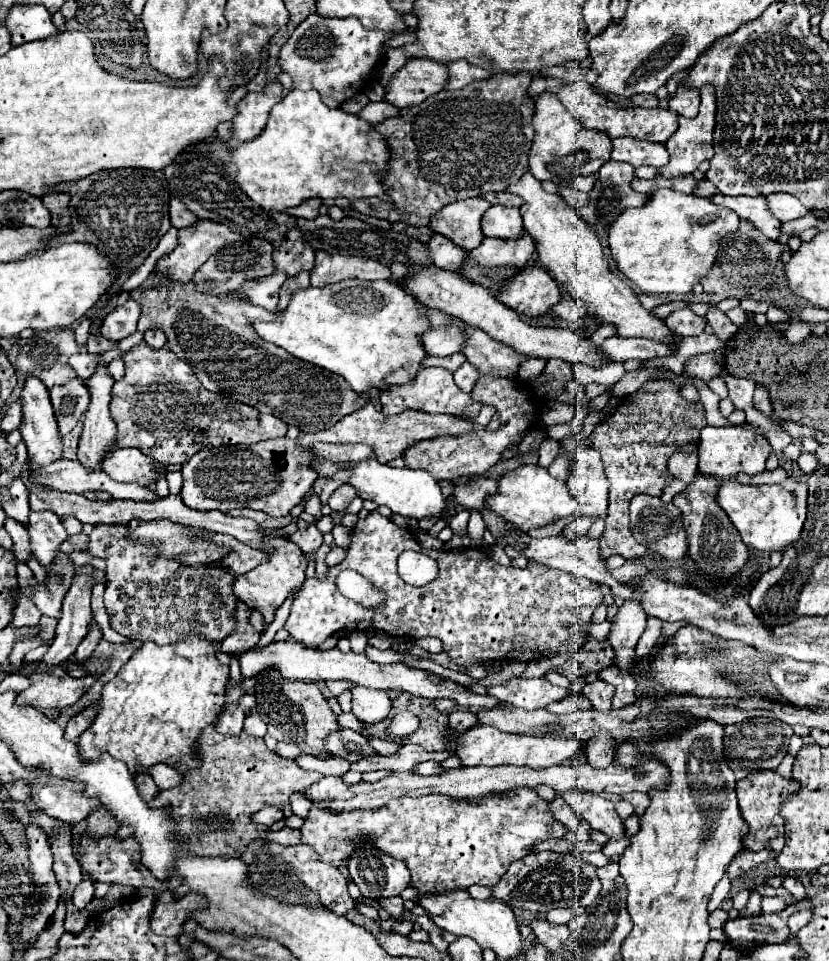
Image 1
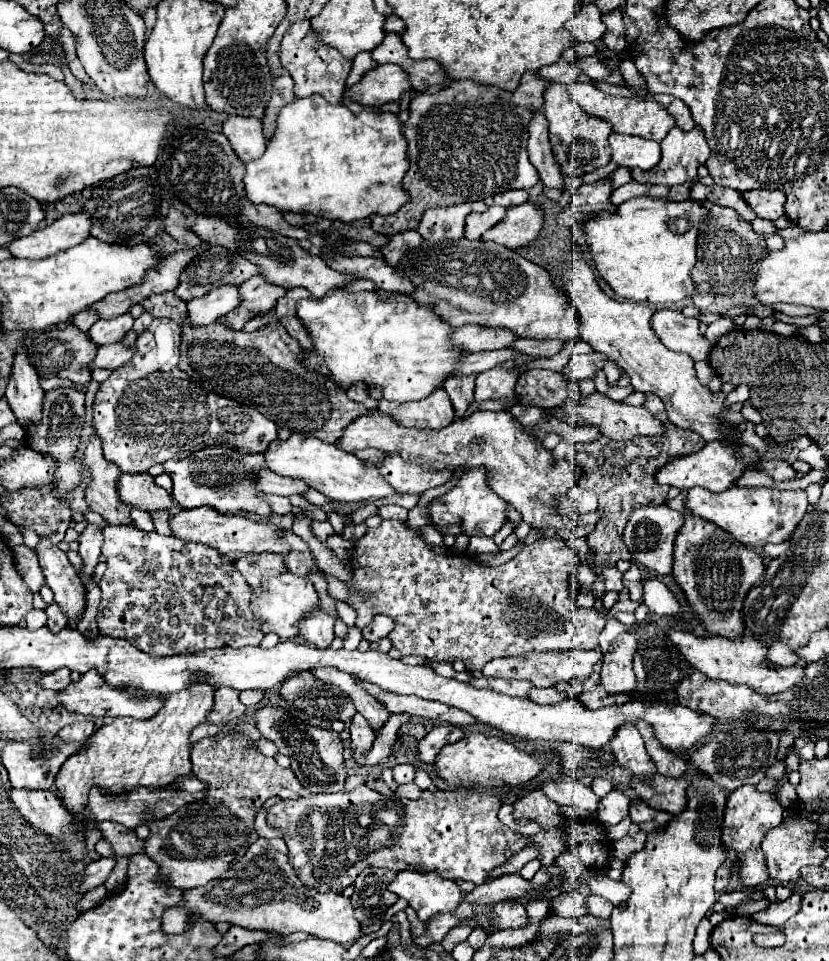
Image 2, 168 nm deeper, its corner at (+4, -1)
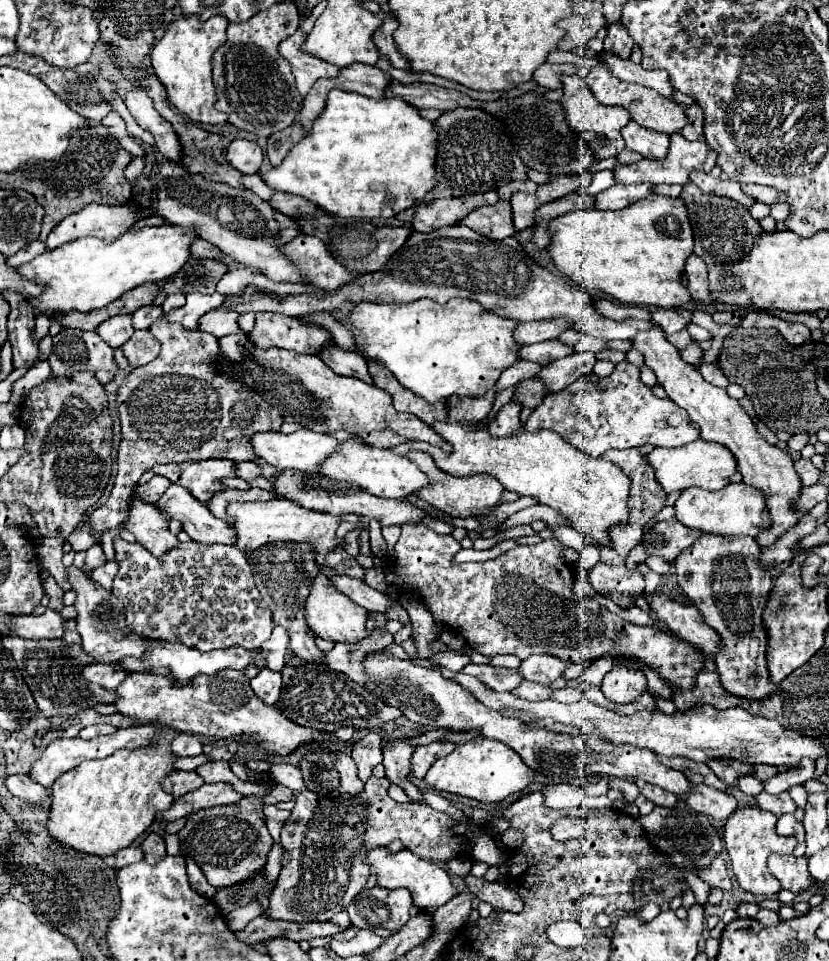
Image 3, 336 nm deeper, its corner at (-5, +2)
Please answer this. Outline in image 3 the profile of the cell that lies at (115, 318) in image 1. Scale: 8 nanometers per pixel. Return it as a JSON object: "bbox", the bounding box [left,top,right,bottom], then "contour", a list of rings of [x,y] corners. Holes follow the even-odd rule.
{"bbox":[97,315,133,347],"contour":[[[117,315],[107,319],[105,323],[101,323],[97,327],[97,333],[113,347],[121,347],[123,343],[127,343],[127,339],[131,339],[133,335],[133,325],[131,325],[131,315]]]}

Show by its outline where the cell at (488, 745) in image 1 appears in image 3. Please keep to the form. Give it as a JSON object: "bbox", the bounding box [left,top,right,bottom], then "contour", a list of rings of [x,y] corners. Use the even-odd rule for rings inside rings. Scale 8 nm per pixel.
{"bbox":[423,737,533,803],"contour":[[[475,737],[463,745],[457,745],[447,757],[435,761],[423,781],[435,791],[455,793],[481,803],[499,803],[511,793],[525,789],[533,781],[533,771],[505,743],[487,737]]]}

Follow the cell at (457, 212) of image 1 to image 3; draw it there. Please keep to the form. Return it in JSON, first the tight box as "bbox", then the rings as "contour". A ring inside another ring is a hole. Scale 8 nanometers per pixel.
{"bbox":[413,191,499,233],"contour":[[[485,191],[479,195],[461,195],[449,199],[433,199],[431,203],[419,203],[415,209],[413,229],[427,233],[439,227],[455,225],[473,209],[483,205],[495,205],[499,201],[497,191]]]}

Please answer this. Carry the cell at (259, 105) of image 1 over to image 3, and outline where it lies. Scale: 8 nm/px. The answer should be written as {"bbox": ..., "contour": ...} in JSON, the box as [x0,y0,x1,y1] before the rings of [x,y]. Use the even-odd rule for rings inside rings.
{"bbox":[225,139,263,173],"contour":[[[235,139],[225,147],[227,161],[233,169],[241,173],[257,173],[263,163],[263,151],[257,143],[249,143],[247,139]]]}

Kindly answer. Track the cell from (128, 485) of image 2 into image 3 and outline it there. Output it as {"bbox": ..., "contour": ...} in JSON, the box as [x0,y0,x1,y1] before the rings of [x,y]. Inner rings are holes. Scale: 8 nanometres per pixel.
{"bbox":[157,485,235,545],"contour":[[[171,485],[157,505],[163,507],[165,519],[181,521],[193,541],[203,545],[235,545],[235,529],[227,521],[213,517],[205,503],[199,503],[181,485]]]}

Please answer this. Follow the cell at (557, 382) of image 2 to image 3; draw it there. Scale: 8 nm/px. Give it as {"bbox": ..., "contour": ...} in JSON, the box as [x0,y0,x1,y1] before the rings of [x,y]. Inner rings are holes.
{"bbox":[513,377,547,409],"contour":[[[533,377],[533,379],[523,379],[521,383],[517,383],[517,391],[513,399],[519,399],[521,407],[535,409],[543,401],[545,395],[547,395],[545,385],[537,377]]]}

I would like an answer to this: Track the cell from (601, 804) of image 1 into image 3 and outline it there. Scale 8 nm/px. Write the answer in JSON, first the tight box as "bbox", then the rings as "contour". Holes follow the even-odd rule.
{"bbox":[543,785,583,809],"contour":[[[547,785],[543,787],[545,805],[551,809],[573,809],[583,805],[583,789],[575,785]]]}

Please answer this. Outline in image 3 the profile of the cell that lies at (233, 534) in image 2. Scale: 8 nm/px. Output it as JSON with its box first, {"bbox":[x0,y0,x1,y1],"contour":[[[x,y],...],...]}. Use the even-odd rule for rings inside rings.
{"bbox":[227,499,345,553],"contour":[[[271,499],[267,503],[231,503],[227,507],[227,513],[233,519],[233,527],[237,531],[237,547],[243,553],[249,553],[273,541],[309,543],[315,549],[315,553],[327,553],[335,547],[345,547],[345,541],[335,535],[341,517],[303,509],[301,505],[289,499]]]}

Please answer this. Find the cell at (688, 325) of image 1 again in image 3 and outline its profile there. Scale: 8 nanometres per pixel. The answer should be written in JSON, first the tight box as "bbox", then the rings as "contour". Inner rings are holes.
{"bbox":[651,309,691,333],"contour":[[[655,309],[651,313],[651,319],[667,333],[677,333],[681,329],[685,329],[691,323],[691,311],[689,309],[671,309],[671,311],[663,311],[663,309]]]}

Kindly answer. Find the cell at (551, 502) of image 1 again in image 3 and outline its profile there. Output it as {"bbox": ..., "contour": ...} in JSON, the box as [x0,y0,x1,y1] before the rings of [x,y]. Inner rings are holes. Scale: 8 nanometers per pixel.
{"bbox":[407,451,503,519],"contour":[[[411,451],[411,453],[407,453],[407,459],[415,461],[417,467],[419,467],[427,477],[431,477],[431,483],[427,485],[427,489],[417,491],[417,495],[423,497],[429,505],[433,505],[433,507],[439,509],[439,511],[445,511],[445,513],[449,513],[449,515],[463,517],[463,519],[465,519],[465,517],[479,517],[485,507],[495,507],[495,505],[499,503],[499,499],[501,499],[503,485],[501,485],[497,479],[493,479],[493,477],[487,477],[487,475],[475,475],[475,477],[453,477],[453,475],[447,475],[445,471],[441,471],[441,469],[433,463],[431,455],[427,455],[427,453],[423,453],[423,451],[417,451],[417,453]]]}

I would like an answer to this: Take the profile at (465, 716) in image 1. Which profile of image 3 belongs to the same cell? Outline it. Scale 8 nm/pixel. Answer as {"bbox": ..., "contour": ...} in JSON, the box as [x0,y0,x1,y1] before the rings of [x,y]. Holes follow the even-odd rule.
{"bbox":[411,741,455,779],"contour":[[[441,741],[441,743],[431,743],[431,745],[425,745],[425,747],[417,747],[413,751],[413,757],[411,757],[413,777],[423,779],[425,773],[429,771],[429,767],[431,767],[431,763],[449,755],[453,749],[455,749],[455,743],[451,743],[451,741]]]}

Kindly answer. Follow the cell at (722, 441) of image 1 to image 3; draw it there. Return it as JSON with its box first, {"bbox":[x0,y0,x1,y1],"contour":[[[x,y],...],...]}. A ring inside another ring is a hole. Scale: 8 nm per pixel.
{"bbox":[645,439,737,493],"contour":[[[697,439],[697,443],[689,443],[677,449],[655,447],[649,455],[645,455],[645,459],[655,469],[655,479],[663,487],[665,493],[683,491],[687,487],[701,487],[707,491],[717,491],[725,487],[729,483],[729,477],[737,471],[735,459],[727,447],[719,443],[707,443],[703,439]]]}

